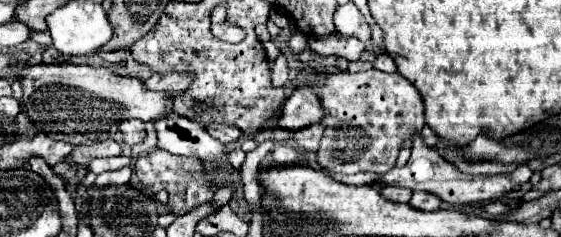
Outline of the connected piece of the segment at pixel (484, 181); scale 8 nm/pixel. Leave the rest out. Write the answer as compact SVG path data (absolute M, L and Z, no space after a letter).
M414 135L412 155L410 155L408 163L404 167L400 167L400 169L394 167L392 171L388 171L384 175L384 179L382 179L382 183L376 183L376 187L380 187L380 185L398 185L398 187L408 187L408 189L418 189L418 191L434 193L436 197L440 197L446 203L466 205L466 203L478 203L478 201L488 201L488 199L502 197L504 193L512 191L516 185L528 183L530 177L532 177L532 169L528 165L518 165L518 169L514 173L496 175L496 177L470 177L470 175L464 175L454 165L444 161L438 155L438 151L426 147L422 143L420 135Z

